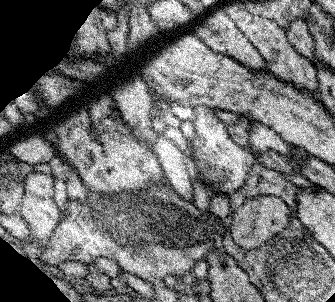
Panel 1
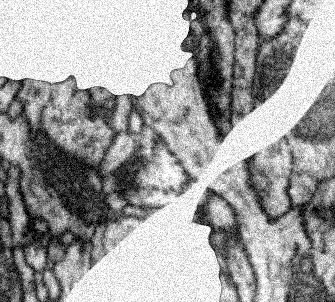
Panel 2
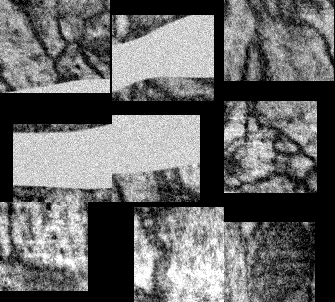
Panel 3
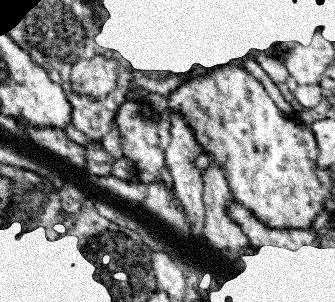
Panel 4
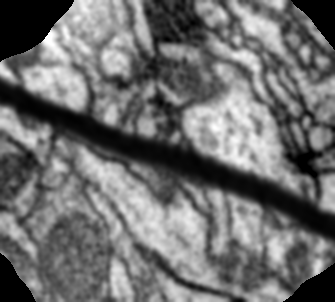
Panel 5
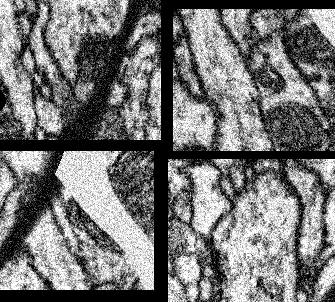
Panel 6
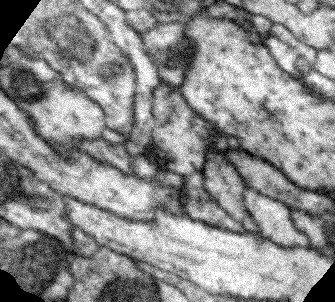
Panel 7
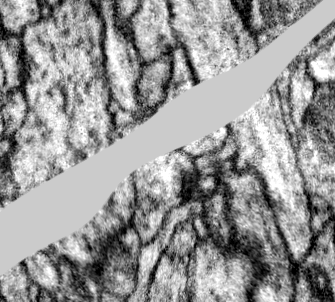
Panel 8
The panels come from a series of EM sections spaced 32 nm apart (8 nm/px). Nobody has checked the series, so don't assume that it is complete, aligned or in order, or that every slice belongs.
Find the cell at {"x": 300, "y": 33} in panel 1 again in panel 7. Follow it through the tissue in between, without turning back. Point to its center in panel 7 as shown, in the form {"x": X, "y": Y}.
{"x": 85, "y": 246}

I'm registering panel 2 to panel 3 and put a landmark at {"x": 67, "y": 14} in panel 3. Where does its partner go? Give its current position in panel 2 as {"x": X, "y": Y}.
{"x": 301, "y": 174}

